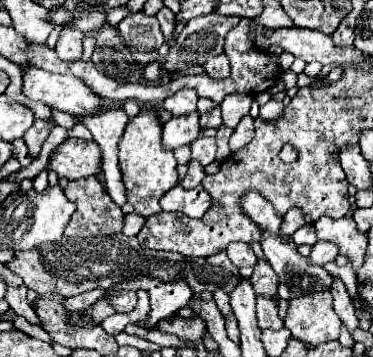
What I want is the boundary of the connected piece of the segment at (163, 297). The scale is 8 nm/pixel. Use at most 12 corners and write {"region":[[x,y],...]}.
{"region":[[157,279],[123,281],[119,289],[145,289],[151,297],[147,327],[187,307],[193,297],[185,283],[159,287]]}

